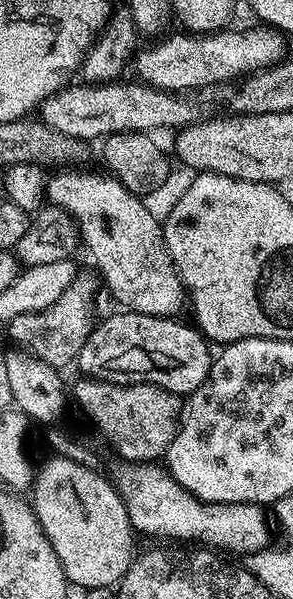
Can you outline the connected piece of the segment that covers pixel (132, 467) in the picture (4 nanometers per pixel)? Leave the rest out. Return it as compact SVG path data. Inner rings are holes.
M125 461L120 465L115 486L134 532L158 535L161 541L190 539L193 542L190 544L204 545L221 553L234 551L242 557L256 555L270 546L269 519L265 516L264 506L255 503L204 503L183 489L171 472L156 462Z

